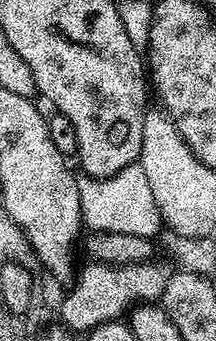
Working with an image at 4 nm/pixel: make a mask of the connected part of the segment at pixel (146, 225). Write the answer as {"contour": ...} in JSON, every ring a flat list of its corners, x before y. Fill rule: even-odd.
{"contour":[[139,165,121,169,116,175,110,175,107,179,80,178,79,196,84,224,88,228,91,227,92,232,133,233,137,237,154,240,159,226,161,229,157,201,153,199,152,190,149,189,145,170],[143,211,151,211,151,219,143,219]]}

